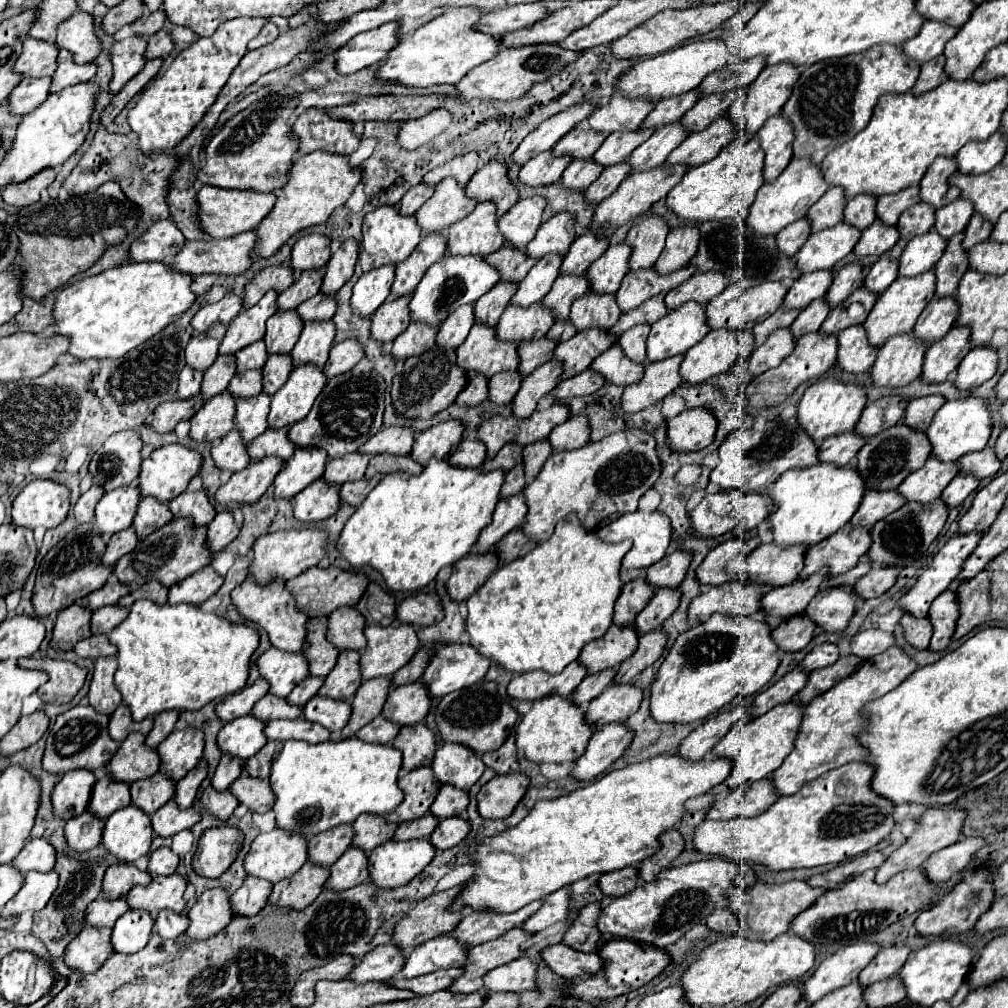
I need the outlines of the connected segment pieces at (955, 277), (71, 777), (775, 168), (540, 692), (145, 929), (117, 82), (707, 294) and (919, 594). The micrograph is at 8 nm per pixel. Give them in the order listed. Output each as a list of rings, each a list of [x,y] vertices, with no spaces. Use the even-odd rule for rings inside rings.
[[[963,233],[953,235],[947,241],[943,257],[935,265],[935,277],[937,277],[937,287],[935,287],[935,297],[951,297],[957,291],[957,285],[967,271],[967,253],[961,247]]]
[[[69,771],[63,775],[51,793],[53,815],[63,821],[81,815],[87,809],[93,785],[95,775],[91,771]]]
[[[779,113],[767,119],[767,123],[759,129],[757,139],[761,143],[761,149],[765,151],[763,179],[765,183],[771,183],[791,161],[791,153],[793,153],[791,151],[791,143],[793,143],[791,125]]]
[[[577,661],[571,663],[571,667],[565,667],[559,675],[541,675],[541,671],[531,671],[531,675],[519,675],[511,679],[507,695],[519,701],[535,701],[547,695],[569,697],[569,693],[577,689],[585,675],[585,667]]]
[[[127,911],[119,917],[111,933],[111,945],[115,953],[137,953],[151,939],[153,917],[147,911]]]
[[[131,35],[123,41],[117,41],[111,49],[111,61],[113,61],[113,81],[109,85],[111,93],[117,93],[125,87],[127,81],[131,81],[147,63],[145,59],[147,49],[147,37],[145,35]]]
[[[709,271],[707,275],[695,273],[691,279],[681,283],[675,291],[669,291],[665,295],[665,305],[669,311],[675,311],[675,307],[681,307],[683,303],[695,301],[699,305],[707,305],[713,297],[717,297],[725,287],[729,279],[725,275]]]
[[[981,531],[959,533],[959,535],[951,537],[951,539],[941,547],[941,551],[935,555],[935,559],[933,559],[933,563],[927,567],[927,571],[919,575],[917,583],[907,591],[907,595],[901,597],[899,607],[903,607],[905,611],[913,613],[915,617],[925,617],[927,611],[929,611],[929,607],[931,607],[931,603],[933,603],[945,589],[951,587],[951,581],[957,579],[957,575],[959,575],[961,569],[963,569],[963,563],[967,561],[967,557],[971,555],[971,551],[977,547],[977,543],[979,543],[981,537],[983,537]]]

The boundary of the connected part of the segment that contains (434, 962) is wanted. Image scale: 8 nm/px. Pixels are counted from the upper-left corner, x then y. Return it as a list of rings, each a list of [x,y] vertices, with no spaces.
[[[451,933],[439,935],[431,941],[421,943],[411,951],[411,955],[405,961],[403,975],[407,979],[433,973],[439,969],[449,969],[449,967],[463,967],[467,963],[467,945],[457,941]]]

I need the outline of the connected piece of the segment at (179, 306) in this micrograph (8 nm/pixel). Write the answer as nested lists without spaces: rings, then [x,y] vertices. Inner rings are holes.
[[[145,261],[145,263],[123,263],[117,267],[111,267],[95,277],[85,277],[65,289],[59,291],[55,301],[55,325],[59,335],[69,335],[71,345],[69,353],[73,353],[79,361],[85,359],[103,359],[103,357],[123,357],[131,349],[139,347],[153,335],[157,335],[161,329],[171,325],[179,315],[183,315],[193,303],[195,293],[191,291],[193,275],[175,271],[169,263],[161,261]]]

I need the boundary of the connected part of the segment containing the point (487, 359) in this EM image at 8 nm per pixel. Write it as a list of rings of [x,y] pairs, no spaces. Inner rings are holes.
[[[473,325],[465,343],[457,347],[457,367],[465,373],[481,373],[491,379],[497,373],[515,371],[517,365],[517,345],[499,343],[493,327]]]

